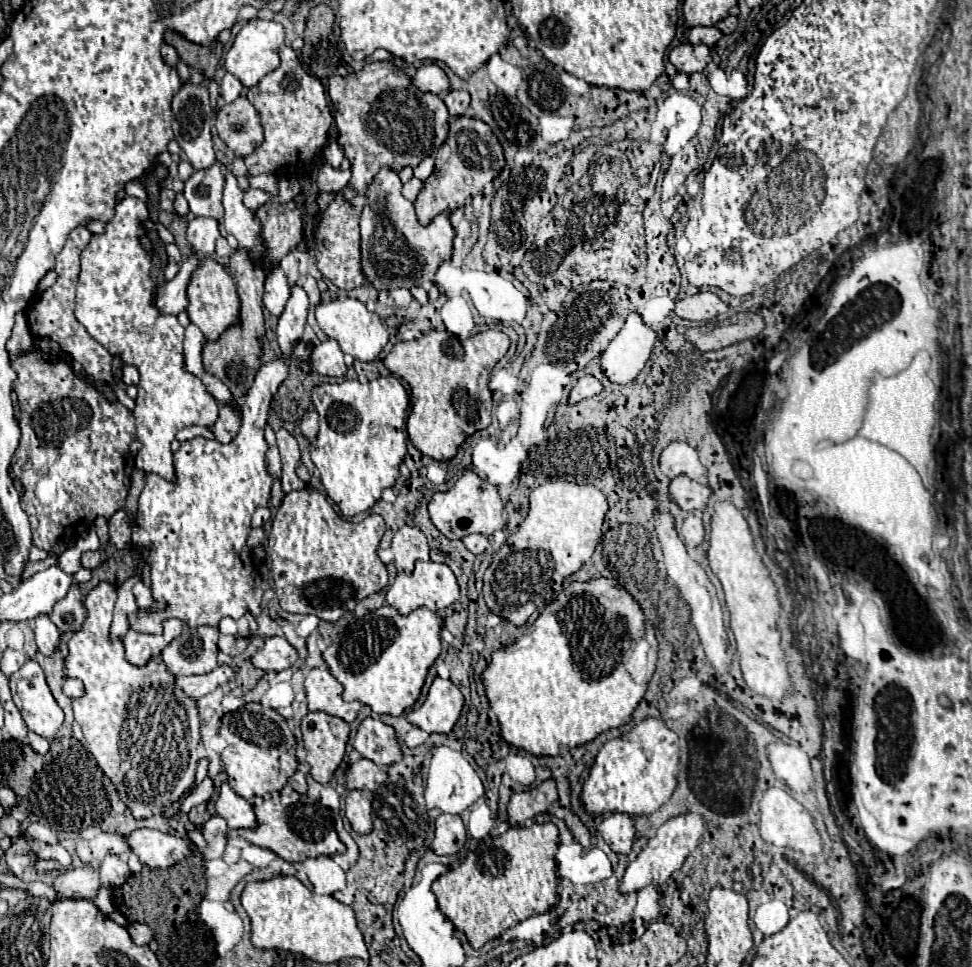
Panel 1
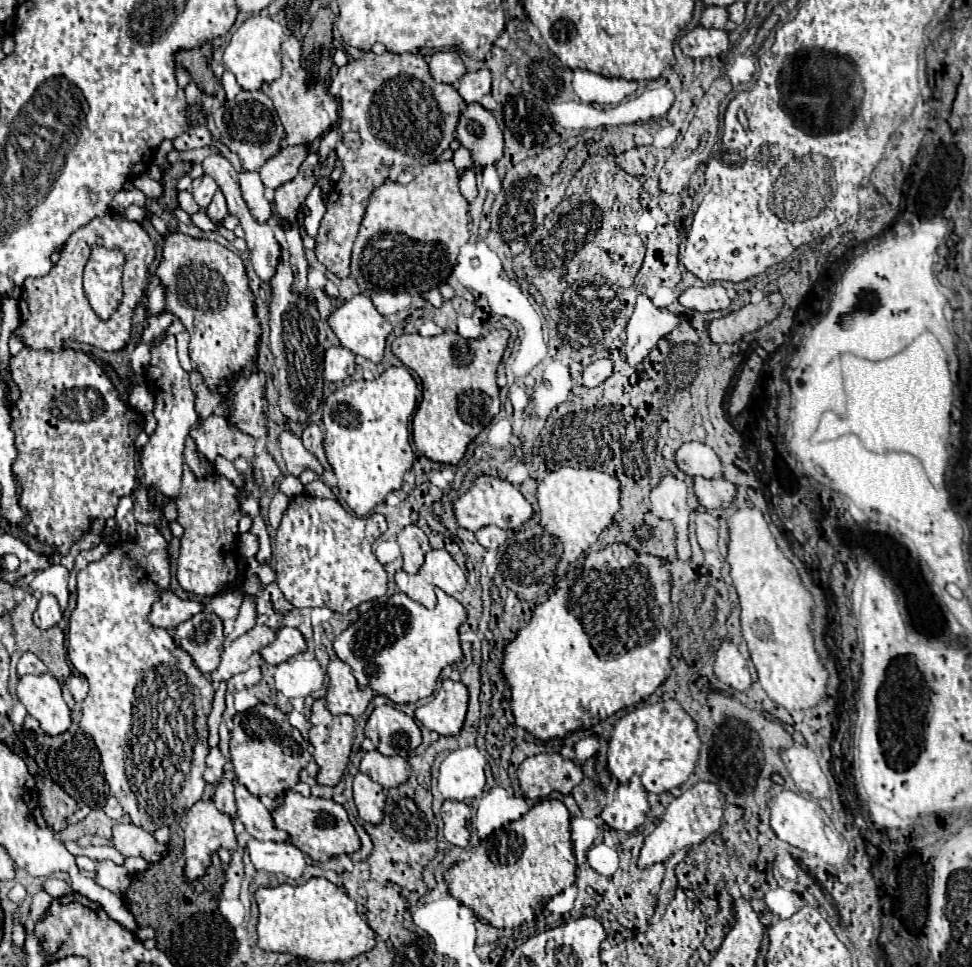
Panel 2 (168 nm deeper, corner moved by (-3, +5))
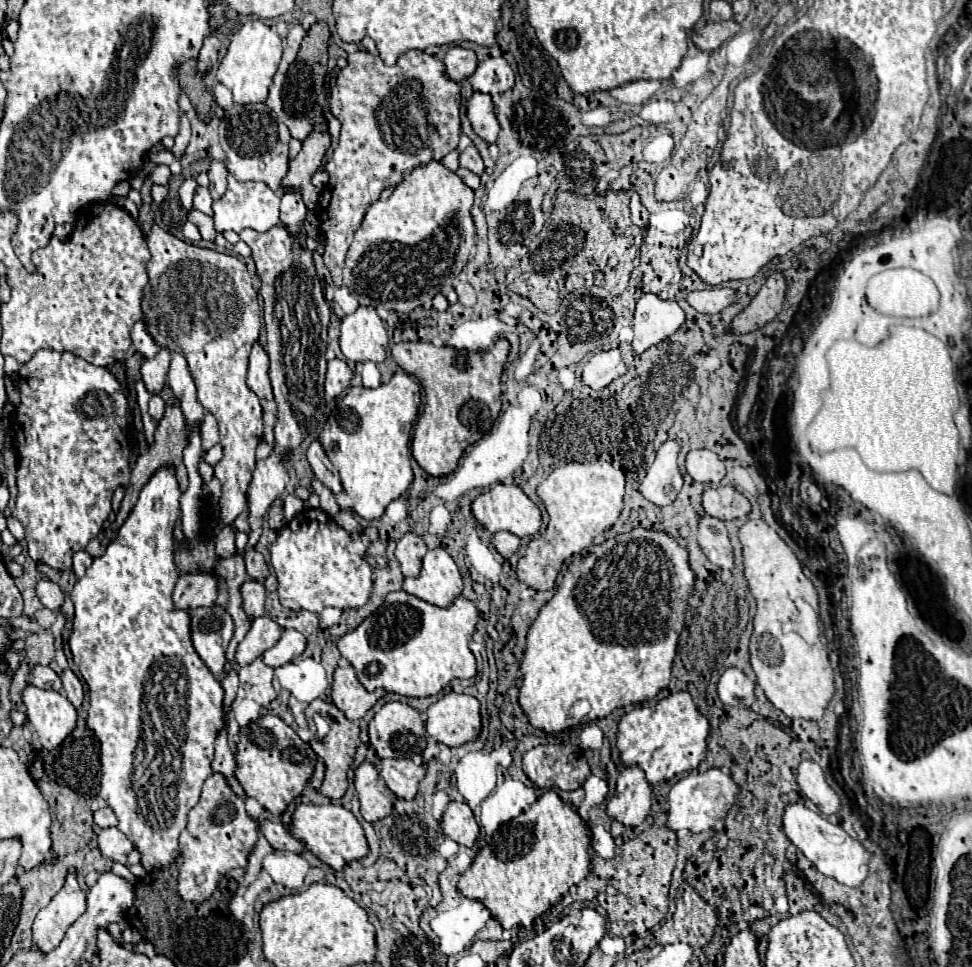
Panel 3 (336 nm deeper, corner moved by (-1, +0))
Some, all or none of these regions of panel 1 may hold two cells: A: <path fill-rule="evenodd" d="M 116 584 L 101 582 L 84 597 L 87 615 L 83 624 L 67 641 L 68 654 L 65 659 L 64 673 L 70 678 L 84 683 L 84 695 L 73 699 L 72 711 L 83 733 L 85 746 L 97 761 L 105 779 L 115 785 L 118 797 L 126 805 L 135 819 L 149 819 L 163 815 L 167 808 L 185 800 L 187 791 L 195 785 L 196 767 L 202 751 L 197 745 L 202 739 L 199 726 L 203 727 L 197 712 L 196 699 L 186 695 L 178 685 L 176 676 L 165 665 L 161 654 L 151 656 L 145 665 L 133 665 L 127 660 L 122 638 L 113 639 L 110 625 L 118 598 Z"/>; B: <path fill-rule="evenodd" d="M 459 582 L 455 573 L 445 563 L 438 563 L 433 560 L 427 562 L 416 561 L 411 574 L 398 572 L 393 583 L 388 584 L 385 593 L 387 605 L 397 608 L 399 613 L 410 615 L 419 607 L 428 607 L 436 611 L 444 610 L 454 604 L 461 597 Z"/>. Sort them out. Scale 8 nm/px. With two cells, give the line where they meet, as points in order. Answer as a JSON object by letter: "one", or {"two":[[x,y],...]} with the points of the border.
{"A":"one","B":"one"}

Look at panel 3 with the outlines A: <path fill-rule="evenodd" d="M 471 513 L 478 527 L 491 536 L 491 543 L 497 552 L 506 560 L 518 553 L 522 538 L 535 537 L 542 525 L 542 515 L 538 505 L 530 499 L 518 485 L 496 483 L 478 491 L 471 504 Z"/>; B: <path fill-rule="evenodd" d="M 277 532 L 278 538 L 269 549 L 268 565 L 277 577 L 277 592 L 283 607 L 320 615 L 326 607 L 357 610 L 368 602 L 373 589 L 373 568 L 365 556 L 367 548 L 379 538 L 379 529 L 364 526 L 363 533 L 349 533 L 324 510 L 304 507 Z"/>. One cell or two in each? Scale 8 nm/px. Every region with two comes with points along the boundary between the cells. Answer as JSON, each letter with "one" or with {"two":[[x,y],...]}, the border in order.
{"A":{"two":[[491,536],[494,532],[507,530],[521,538]]},"B":"one"}

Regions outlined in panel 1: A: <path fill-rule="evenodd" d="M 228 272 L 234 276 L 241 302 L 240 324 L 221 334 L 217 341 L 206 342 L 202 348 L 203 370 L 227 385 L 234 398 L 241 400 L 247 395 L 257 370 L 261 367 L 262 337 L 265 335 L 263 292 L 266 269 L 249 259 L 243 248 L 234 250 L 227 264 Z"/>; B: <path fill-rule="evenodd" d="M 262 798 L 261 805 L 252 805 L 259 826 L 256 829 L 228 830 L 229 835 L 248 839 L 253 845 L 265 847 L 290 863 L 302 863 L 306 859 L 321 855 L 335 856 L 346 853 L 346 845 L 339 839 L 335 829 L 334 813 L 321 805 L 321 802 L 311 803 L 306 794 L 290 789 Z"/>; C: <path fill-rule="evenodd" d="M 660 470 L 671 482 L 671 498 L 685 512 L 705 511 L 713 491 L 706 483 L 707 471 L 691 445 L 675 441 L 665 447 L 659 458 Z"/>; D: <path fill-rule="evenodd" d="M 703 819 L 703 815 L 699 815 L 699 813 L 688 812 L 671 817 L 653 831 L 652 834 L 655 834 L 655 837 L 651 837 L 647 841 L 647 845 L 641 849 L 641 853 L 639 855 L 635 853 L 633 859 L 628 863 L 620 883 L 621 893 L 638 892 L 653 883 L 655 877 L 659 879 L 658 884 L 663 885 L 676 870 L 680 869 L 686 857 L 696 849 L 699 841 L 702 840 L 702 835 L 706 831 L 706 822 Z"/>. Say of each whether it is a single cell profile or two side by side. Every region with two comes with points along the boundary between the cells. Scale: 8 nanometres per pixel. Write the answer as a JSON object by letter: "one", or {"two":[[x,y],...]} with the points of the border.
{"A":"one","B":"one","C":{"two":[[671,480],[679,474],[686,474],[695,480],[704,482]]},"D":"one"}

